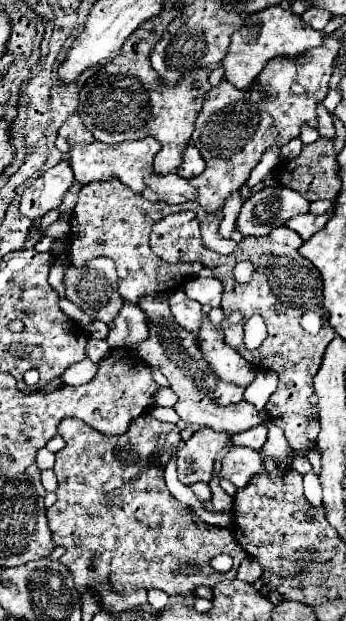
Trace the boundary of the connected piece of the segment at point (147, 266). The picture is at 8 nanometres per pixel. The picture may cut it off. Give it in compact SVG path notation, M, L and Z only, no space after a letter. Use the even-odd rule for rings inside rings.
M111 178L105 182L93 182L81 188L77 196L77 206L71 216L71 262L73 264L85 264L91 258L107 256L115 262L117 274L119 274L119 292L125 302L137 302L145 294L165 294L173 288L181 288L183 282L191 276L195 276L203 264L169 264L157 258L149 248L149 232L155 222L161 218L175 214L179 210L193 210L199 216L201 232L203 232L203 244L219 254L233 254L237 244L231 240L225 240L219 234L219 224L223 220L223 210L217 212L205 212L197 202L185 202L177 206L167 204L153 204L145 200L141 194L135 194L133 190L125 188L121 180ZM103 240L103 244L99 244Z

